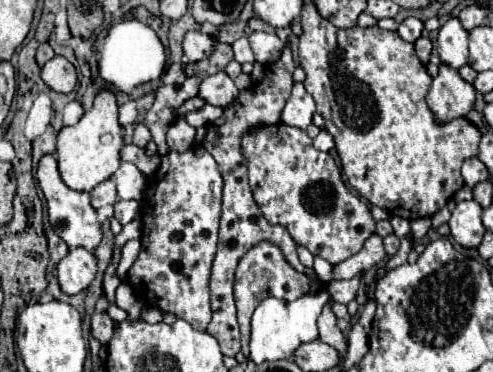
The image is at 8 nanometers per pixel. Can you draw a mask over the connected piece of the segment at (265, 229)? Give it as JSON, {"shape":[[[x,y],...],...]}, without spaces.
{"shape":[[[285,44],[281,58],[265,70],[263,80],[255,82],[247,90],[241,90],[239,98],[231,106],[225,108],[223,116],[209,124],[209,132],[203,140],[203,148],[207,148],[207,152],[211,152],[211,156],[215,158],[219,170],[221,170],[223,182],[225,182],[222,194],[219,248],[217,248],[217,254],[213,260],[213,270],[211,270],[211,280],[209,280],[213,320],[207,326],[207,332],[217,338],[221,352],[225,356],[235,356],[241,350],[239,324],[237,324],[237,312],[235,312],[235,300],[233,300],[233,280],[235,280],[235,268],[247,250],[251,250],[259,242],[271,242],[271,244],[279,246],[279,250],[283,252],[283,258],[297,272],[301,272],[309,278],[315,276],[313,268],[307,268],[299,262],[297,252],[293,248],[293,238],[289,236],[289,232],[283,226],[269,224],[263,218],[263,214],[259,212],[259,206],[255,204],[251,190],[249,190],[249,184],[247,184],[247,164],[239,152],[239,140],[241,140],[243,132],[247,132],[247,128],[253,128],[255,124],[277,124],[281,120],[281,110],[283,110],[283,106],[291,94],[291,88],[293,88],[293,70],[295,70],[295,62],[291,56],[291,48],[289,48],[289,44]]]}

